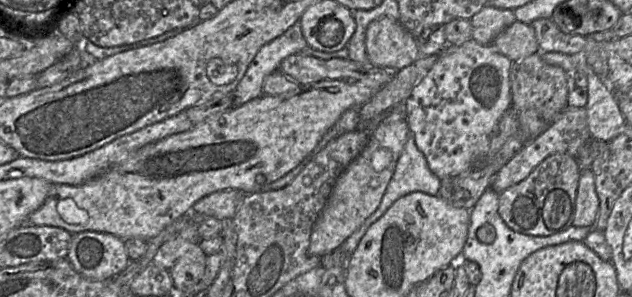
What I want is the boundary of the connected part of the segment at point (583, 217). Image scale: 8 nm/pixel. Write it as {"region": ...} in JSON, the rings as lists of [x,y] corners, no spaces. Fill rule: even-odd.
{"region":[[[591,168],[581,170],[572,226],[594,228],[599,211],[599,197]]]}

